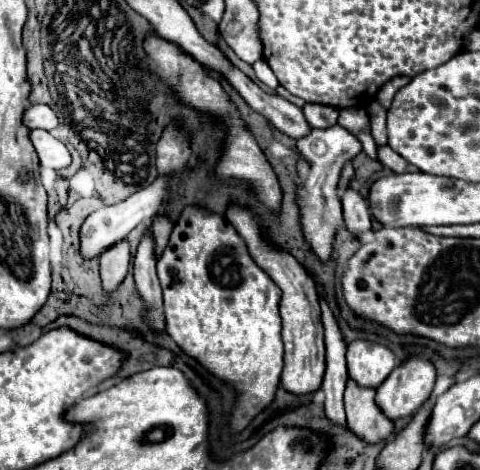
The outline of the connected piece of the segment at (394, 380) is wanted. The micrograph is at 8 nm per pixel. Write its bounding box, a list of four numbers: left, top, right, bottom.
[375,358,435,420]

